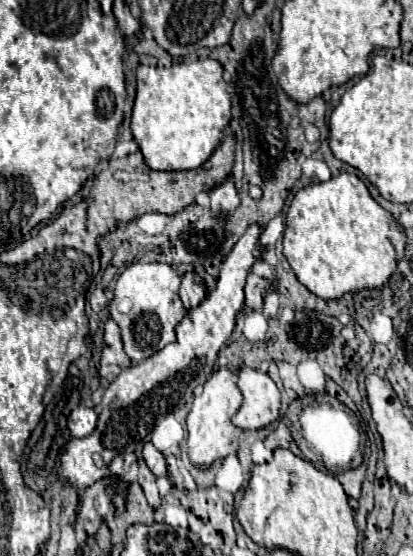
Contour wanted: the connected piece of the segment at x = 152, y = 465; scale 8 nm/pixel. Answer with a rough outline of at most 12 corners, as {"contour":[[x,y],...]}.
{"contour":[[144,444],[142,456],[154,476],[166,476],[164,456]]}

